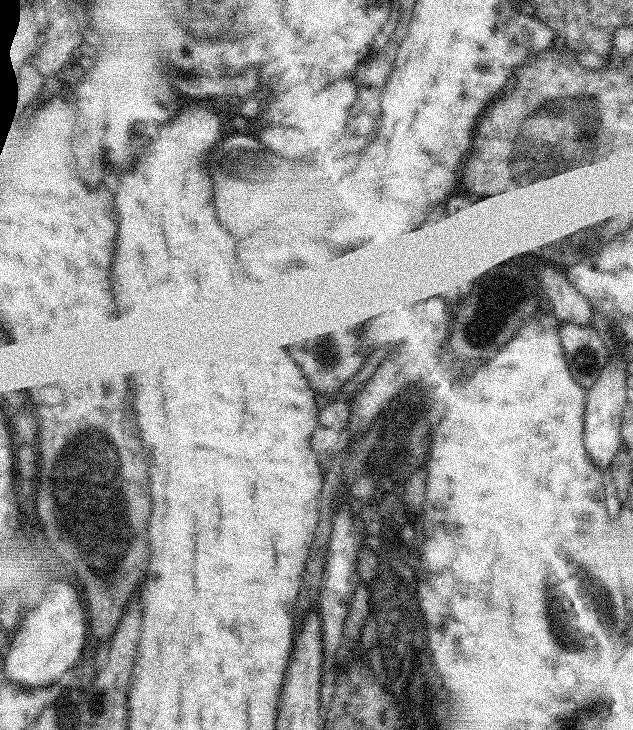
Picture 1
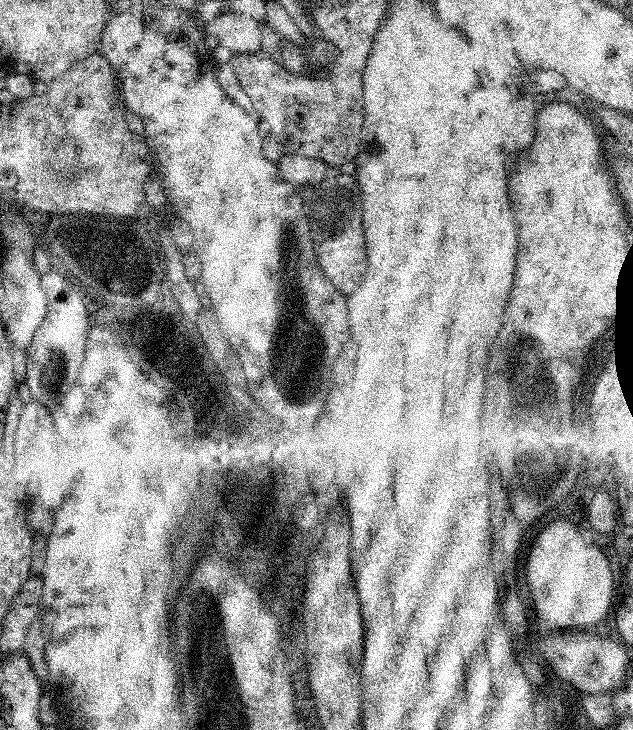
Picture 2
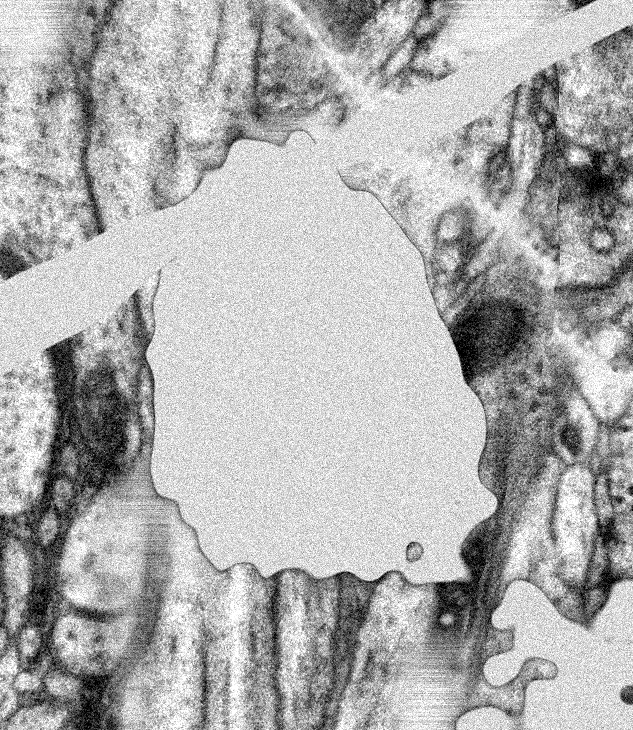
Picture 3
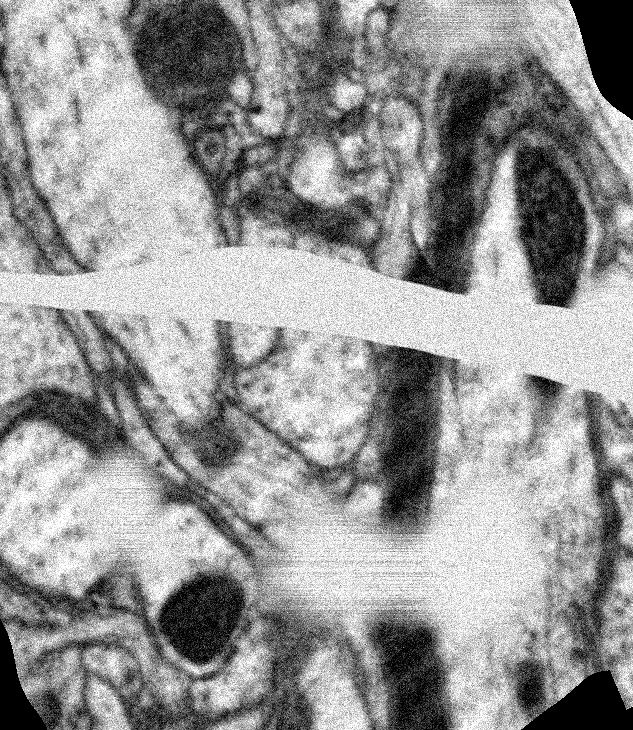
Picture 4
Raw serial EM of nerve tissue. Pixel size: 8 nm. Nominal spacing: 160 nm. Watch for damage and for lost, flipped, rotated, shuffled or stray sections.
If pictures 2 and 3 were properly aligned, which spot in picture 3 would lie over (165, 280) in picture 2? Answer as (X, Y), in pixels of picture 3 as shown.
(473, 283)

